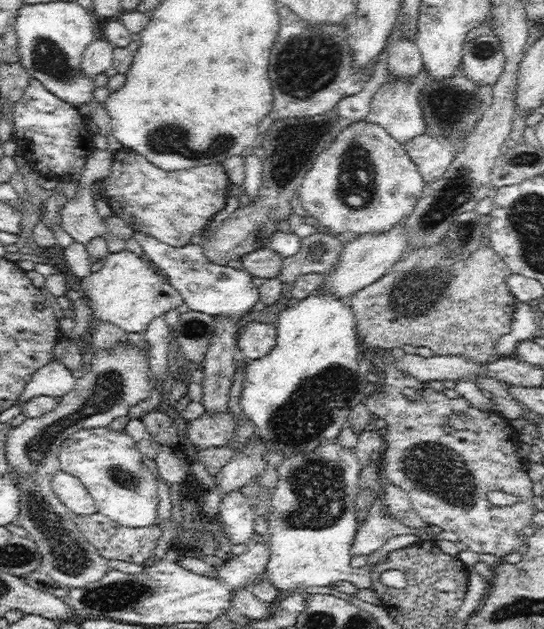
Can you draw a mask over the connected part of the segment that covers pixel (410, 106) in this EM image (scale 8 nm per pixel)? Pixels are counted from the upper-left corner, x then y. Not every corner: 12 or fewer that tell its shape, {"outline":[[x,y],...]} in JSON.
{"outline":[[389,77],[373,96],[366,121],[401,144],[427,125],[419,105],[430,79]]}

